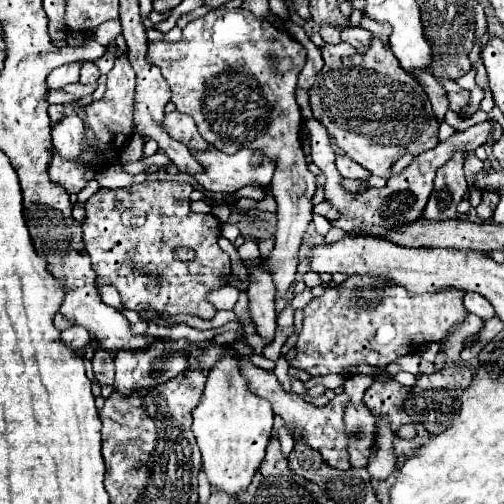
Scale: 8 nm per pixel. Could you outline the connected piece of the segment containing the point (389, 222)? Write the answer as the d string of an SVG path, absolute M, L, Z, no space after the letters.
M307 43L307 63L303 67L303 71L299 73L299 85L297 85L297 103L301 107L303 113L303 121L307 131L311 133L311 161L323 171L325 175L325 201L331 203L335 209L341 211L341 217L337 221L333 221L335 227L341 227L345 233L351 233L353 229L359 229L363 225L375 225L375 227L395 227L395 225L403 225L403 223L415 223L421 215L423 209L427 205L427 199L433 191L433 179L435 179L435 171L447 163L447 159L453 155L453 151L457 149L469 149L475 151L479 145L485 145L489 141L491 129L493 125L487 123L477 123L473 127L469 127L467 131L457 131L453 137L449 137L447 141L439 143L437 149L425 151L421 155L417 155L411 165L407 169L403 169L403 173L393 175L387 185L383 189L369 189L363 193L343 193L339 189L339 181L341 175L335 169L335 151L331 147L329 141L329 133L323 129L323 125L313 117L311 107L309 107L309 89L315 83L315 75L321 71L323 67L323 59L321 59L321 51L317 47L313 47L311 43Z

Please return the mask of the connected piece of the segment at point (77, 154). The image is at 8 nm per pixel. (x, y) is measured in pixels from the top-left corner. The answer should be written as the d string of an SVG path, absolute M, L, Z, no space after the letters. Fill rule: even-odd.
M71 103L63 105L63 119L53 127L53 149L65 159L81 159L83 121Z

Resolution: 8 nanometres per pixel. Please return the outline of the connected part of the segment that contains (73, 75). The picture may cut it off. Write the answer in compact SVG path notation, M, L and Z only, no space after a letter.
M67 63L63 67L57 67L55 71L49 73L46 79L47 87L49 89L61 89L69 83L77 83L79 81L79 63Z

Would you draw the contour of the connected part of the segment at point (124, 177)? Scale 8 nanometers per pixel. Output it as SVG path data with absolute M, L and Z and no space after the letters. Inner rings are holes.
M105 167L95 173L95 181L99 183L99 189L121 189L131 185L131 175L121 171L121 167Z

